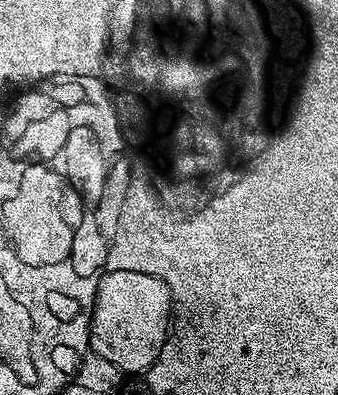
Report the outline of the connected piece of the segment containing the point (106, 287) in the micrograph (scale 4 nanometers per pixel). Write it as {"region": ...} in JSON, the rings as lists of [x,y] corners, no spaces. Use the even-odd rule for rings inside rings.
{"region":[[[106,271],[102,275],[95,297],[88,347],[93,354],[95,352],[113,367],[129,372],[131,376],[141,374],[154,364],[162,350],[157,346],[162,343],[157,340],[157,334],[141,334],[141,332],[157,332],[157,330],[166,332],[171,327],[172,318],[171,291],[161,279],[137,271]],[[103,328],[125,328],[125,332],[121,338],[121,330],[103,330]],[[149,336],[155,336],[155,340],[151,342]]]}

